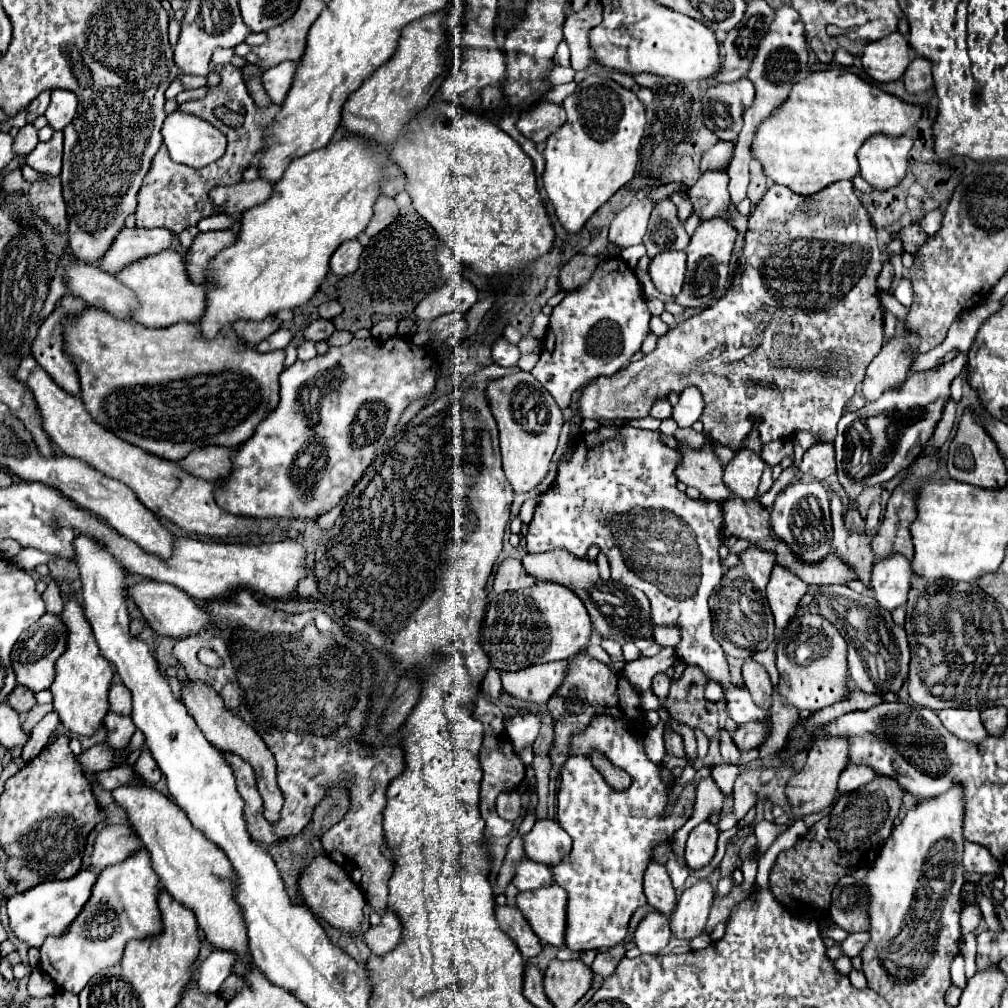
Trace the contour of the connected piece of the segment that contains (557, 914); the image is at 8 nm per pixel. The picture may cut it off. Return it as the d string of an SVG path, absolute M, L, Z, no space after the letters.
M558 884L536 892L518 894L518 908L530 922L536 936L556 948L566 946L564 944L566 904L568 904L568 894Z

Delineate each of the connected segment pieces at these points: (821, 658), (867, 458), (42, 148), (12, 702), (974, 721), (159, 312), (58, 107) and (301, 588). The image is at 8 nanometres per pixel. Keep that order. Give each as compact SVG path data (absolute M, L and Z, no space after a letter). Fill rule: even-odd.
M806 612L784 630L784 642L776 646L780 698L798 712L814 714L826 706L848 700L848 644L826 618Z
M956 352L950 362L926 372L910 374L900 388L888 390L876 402L868 402L864 408L846 412L840 418L834 448L838 458L838 482L844 490L852 492L884 484L912 464L940 422L944 404L950 396L950 382L964 370L964 366L966 356ZM870 420L886 422L886 426L870 426Z
M54 132L48 142L38 142L38 146L26 156L26 164L36 172L58 176L62 168L62 132Z
M16 686L16 688L10 692L10 696L8 696L8 706L12 706L18 714L28 712L34 704L36 704L34 694L32 694L28 688L24 688L24 686Z
M964 708L940 710L938 718L946 726L946 730L950 730L960 740L980 744L980 742L984 742L984 738L988 738L988 732L984 730L984 726L980 722L978 710L964 710Z
M164 250L154 256L142 258L130 266L126 266L116 278L134 290L134 294L140 300L140 308L134 314L134 320L138 324L144 324L148 328L168 328L178 322L200 322L206 310L206 298L210 286L206 284L194 284L188 278L186 272L186 260L182 252L176 250Z
M52 90L52 102L44 114L48 118L48 126L52 130L64 130L64 126L70 124L76 116L76 108L76 94L72 94L70 90Z
M309 574L304 580L301 580L297 587L298 595L308 599L319 600L323 598L323 595L319 592L315 576Z

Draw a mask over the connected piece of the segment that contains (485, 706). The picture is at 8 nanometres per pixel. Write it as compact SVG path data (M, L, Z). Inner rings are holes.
M476 698L474 700L474 708L472 714L476 720L480 720L484 724L484 740L482 740L482 748L480 748L480 766L482 766L482 786L480 786L480 812L482 818L486 820L486 832L484 838L486 840L496 840L502 836L510 836L514 830L514 824L500 818L496 812L496 796L504 790L516 790L522 780L524 780L524 770L526 766L518 760L516 752L512 750L512 744L508 742L506 734L504 734L504 714L502 710L492 704L488 698Z

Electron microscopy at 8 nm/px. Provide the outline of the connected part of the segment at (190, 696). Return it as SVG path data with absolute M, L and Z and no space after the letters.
M184 682L182 686L182 702L188 708L188 714L196 720L198 728L202 730L204 738L208 738L208 742L214 748L220 748L220 752L230 752L236 754L240 758L244 758L244 762L248 762L256 774L256 786L260 790L260 796L264 800L264 818L270 824L280 822L280 812L284 806L284 796L276 784L276 764L274 764L274 756L272 752L266 748L264 740L256 734L256 730L252 726L248 726L246 722L242 722L238 716L234 716L230 710L226 710L224 702L220 696L216 696L216 692L208 686L204 686L202 682Z

